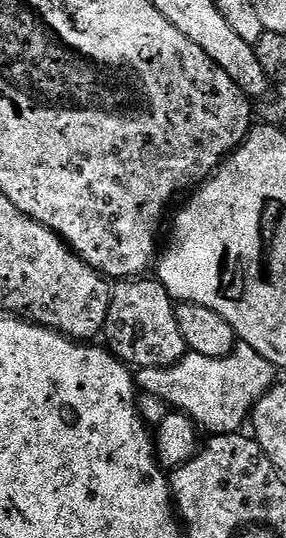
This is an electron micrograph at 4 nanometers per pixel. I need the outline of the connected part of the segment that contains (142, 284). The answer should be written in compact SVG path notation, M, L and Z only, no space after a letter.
M151 276L139 279L120 279L112 285L112 302L106 315L103 340L108 340L111 352L121 361L136 369L169 369L189 352L188 344L178 331L176 305L170 294L164 290L164 284Z

